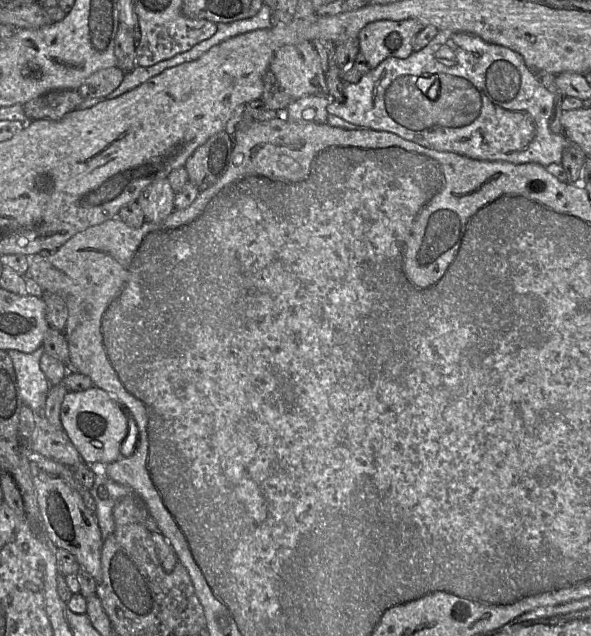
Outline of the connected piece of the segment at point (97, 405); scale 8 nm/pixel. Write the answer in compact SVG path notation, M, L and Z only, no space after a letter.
M94 386L84 391L68 391L61 405L60 418L63 430L87 465L109 464L124 458L121 445L129 434L129 420L132 424L134 419L103 389Z

